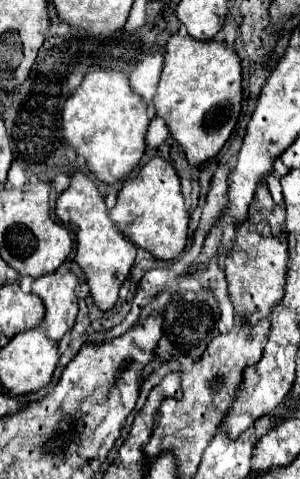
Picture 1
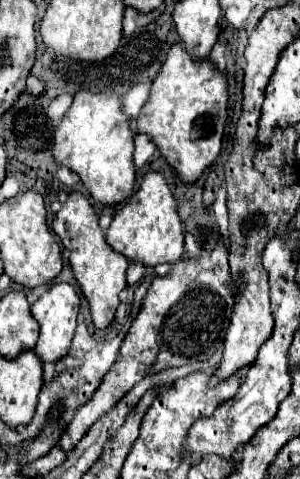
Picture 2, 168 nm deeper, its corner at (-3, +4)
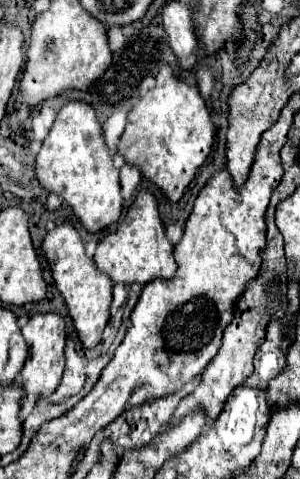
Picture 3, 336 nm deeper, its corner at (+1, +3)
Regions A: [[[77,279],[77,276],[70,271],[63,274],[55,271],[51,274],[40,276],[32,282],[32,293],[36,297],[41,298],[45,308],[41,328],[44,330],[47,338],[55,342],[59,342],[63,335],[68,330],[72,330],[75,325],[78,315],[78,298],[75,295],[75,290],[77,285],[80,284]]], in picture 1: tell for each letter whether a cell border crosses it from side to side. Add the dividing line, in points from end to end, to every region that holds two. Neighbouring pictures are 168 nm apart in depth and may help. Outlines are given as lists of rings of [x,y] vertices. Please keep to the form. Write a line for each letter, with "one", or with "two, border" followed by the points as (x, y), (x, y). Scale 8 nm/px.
A: one

